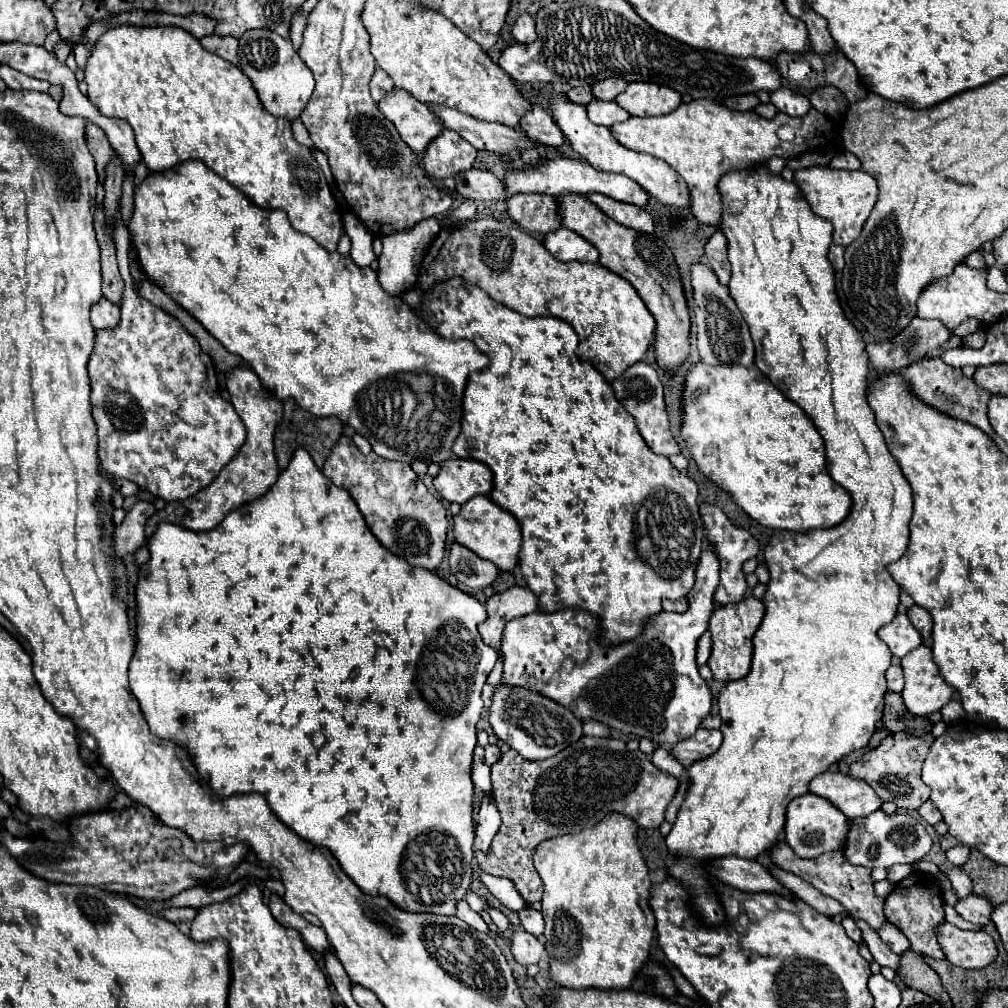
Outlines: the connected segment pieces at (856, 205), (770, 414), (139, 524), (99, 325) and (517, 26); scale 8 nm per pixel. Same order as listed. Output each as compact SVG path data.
M824 165L800 169L794 173L794 183L798 185L800 197L810 205L812 213L830 221L834 227L832 239L836 245L848 247L858 235L868 219L868 213L872 211L872 205L876 203L876 179L868 175L866 171L840 171Z
M694 365L684 389L682 437L700 471L726 489L732 499L764 527L788 531L834 527L850 513L852 497L830 477L824 441L814 423L756 367Z
M138 501L122 521L122 525L116 527L116 553L124 557L126 553L134 553L146 543L144 535L144 525L146 521L156 513L156 507L148 501Z
M104 299L100 305L92 307L90 319L96 329L114 329L120 323L120 309L118 305L112 305L108 299Z
M526 13L520 15L512 27L512 35L516 37L518 43L524 43L524 45L536 41L538 39L536 37L536 19L532 15L526 15Z

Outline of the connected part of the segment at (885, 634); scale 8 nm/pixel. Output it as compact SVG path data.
M898 613L892 623L878 631L878 635L896 657L906 657L912 649L916 649L916 645L922 643L920 631L910 623L906 613Z

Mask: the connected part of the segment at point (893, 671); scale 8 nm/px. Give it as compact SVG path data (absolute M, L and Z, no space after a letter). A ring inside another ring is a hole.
M890 667L886 671L886 681L888 681L888 689L894 693L902 693L904 689L904 675L902 675L902 667Z

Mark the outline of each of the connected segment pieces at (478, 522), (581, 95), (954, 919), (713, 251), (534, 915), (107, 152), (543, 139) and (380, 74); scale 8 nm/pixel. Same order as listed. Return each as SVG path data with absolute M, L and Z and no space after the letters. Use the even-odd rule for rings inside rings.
M480 495L472 497L472 501L466 501L460 509L460 513L454 517L454 539L456 543L468 547L478 557L492 561L500 571L512 571L518 563L518 549L522 541L520 525L516 517L512 517L508 511L500 509L490 497Z
M580 85L580 87L572 87L568 93L568 99L574 101L574 103L582 103L582 105L588 105L590 101L594 101L596 97L592 95L592 89L588 85Z
M944 903L944 919L946 919L948 923L952 923L952 925L960 927L960 929L974 929L974 931L982 929L982 927L978 927L978 925L972 925L972 923L964 921L964 919L954 911L954 907L952 907L952 905L948 905L948 903Z
M716 231L706 243L706 257L722 285L730 281L730 261L728 261L728 239L722 231Z
M525 907L518 912L520 921L526 931L536 937L541 937L545 930L545 922L540 911Z
M88 123L88 149L96 159L96 171L98 171L98 181L104 183L106 179L106 167L108 167L108 159L114 155L114 149L108 145L104 133L100 133L100 129L92 123Z
M534 105L534 109L522 117L520 127L534 141L540 141L540 143L550 145L550 147L562 147L564 145L564 133L554 123L550 113L546 113L538 105Z
M376 69L374 77L372 77L372 81L370 81L370 93L372 93L372 99L374 99L374 101L384 99L392 89L394 89L392 79L390 79L382 69Z

